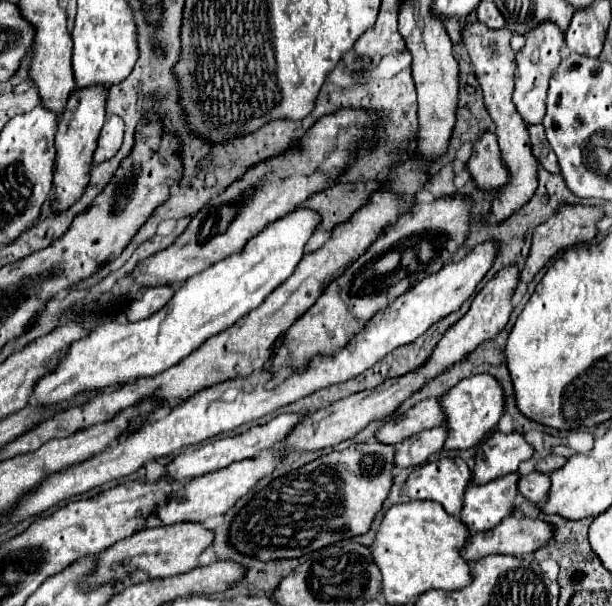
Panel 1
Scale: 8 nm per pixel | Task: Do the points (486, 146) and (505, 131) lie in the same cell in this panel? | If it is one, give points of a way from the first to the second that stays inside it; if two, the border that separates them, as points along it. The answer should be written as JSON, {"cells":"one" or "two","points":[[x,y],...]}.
{"cells":"two","points":[[495,133],[499,152],[509,177],[506,185],[495,193]]}

